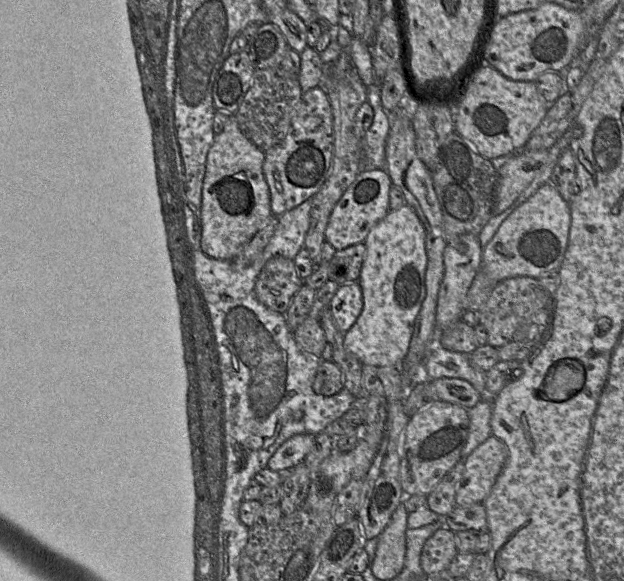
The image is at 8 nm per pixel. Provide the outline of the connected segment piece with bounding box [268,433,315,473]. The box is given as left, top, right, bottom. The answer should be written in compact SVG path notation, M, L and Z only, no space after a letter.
M296 434L286 440L273 454L268 462L268 468L286 473L302 463L315 442L315 435Z

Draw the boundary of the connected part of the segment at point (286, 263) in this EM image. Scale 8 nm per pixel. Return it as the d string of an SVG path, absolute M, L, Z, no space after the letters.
M275 256L269 259L262 268L255 284L257 299L268 308L282 314L286 314L291 302L300 290L304 280L299 276L293 259Z

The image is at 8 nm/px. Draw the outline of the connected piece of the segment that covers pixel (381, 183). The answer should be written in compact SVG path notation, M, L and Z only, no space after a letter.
M384 168L364 170L357 175L334 206L325 230L326 241L336 251L365 242L371 229L390 211L391 185L391 178Z

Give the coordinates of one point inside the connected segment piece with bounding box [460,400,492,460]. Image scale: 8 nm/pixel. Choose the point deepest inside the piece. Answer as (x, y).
(479, 430)

